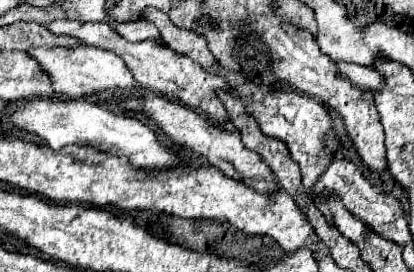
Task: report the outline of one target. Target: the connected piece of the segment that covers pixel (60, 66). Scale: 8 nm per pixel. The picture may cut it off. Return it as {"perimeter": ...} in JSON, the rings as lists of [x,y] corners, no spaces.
{"perimeter":[[[79,46],[75,50],[73,48],[33,48],[27,54],[33,56],[43,66],[43,70],[51,76],[55,92],[61,94],[63,98],[77,100],[101,92],[115,92],[115,90],[131,92],[137,86],[133,74],[127,70],[127,66],[121,62],[117,54],[95,46]]]}

